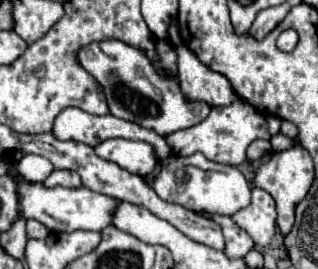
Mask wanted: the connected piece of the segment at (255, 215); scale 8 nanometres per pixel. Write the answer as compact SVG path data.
M252 188L252 202L238 210L234 222L246 230L256 246L268 246L274 232L276 232L276 208L272 196L262 188Z

